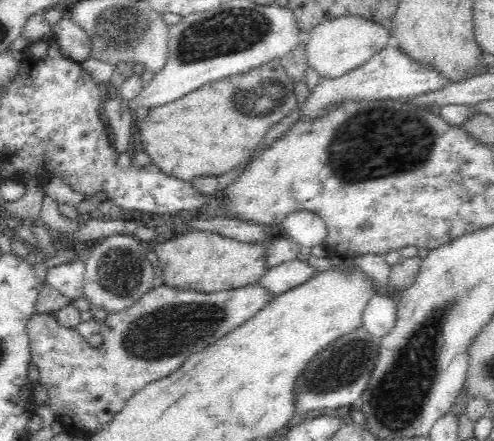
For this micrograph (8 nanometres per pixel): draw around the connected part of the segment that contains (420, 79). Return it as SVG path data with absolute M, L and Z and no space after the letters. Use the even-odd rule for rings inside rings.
M393 43L383 47L360 67L344 73L342 77L334 77L334 79L329 77L320 78L315 88L308 93L298 119L313 120L323 116L332 104L337 106L344 100L352 102L383 99L405 100L408 97L414 97L414 95L421 95L432 90L436 91L436 89L440 89L452 82L442 78L442 74L434 70L434 68L416 62L402 48Z

